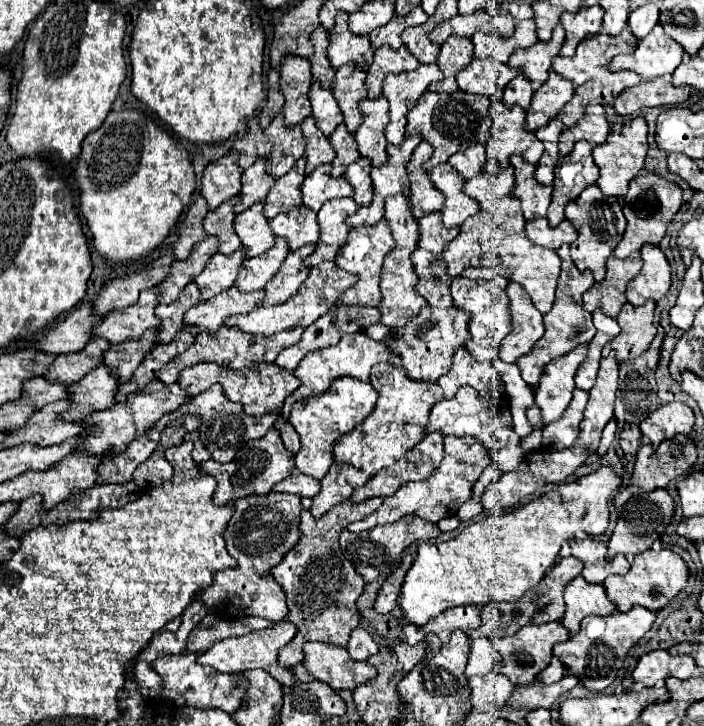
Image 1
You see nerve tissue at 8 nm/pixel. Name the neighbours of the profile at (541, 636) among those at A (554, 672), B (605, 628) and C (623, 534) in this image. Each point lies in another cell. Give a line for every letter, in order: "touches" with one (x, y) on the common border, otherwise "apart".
A: touches (543, 670)
B: touches (558, 643)
C: apart

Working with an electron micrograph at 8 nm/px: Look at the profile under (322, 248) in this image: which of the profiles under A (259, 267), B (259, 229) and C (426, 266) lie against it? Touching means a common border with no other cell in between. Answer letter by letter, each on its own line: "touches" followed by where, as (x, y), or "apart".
A: apart
B: apart
C: apart

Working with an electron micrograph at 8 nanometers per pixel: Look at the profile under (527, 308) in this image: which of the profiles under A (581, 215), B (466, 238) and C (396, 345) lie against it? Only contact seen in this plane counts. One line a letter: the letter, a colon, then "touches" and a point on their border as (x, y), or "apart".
A: apart
B: touches (528, 295)
C: apart

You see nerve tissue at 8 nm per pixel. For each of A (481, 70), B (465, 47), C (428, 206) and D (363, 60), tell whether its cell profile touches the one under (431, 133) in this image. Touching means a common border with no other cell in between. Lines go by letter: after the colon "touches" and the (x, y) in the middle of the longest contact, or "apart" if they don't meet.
A: touches (476, 94)
B: touches (443, 92)
C: touches (430, 155)
D: apart

